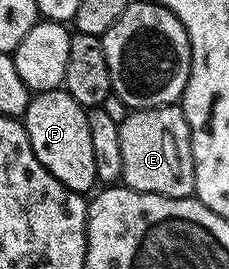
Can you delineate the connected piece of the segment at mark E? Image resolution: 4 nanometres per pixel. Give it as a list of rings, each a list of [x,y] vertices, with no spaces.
[[[180,107],[138,108],[117,125],[119,151],[123,153],[121,180],[136,192],[167,198],[190,199],[195,193],[195,166],[191,150],[191,130]]]

